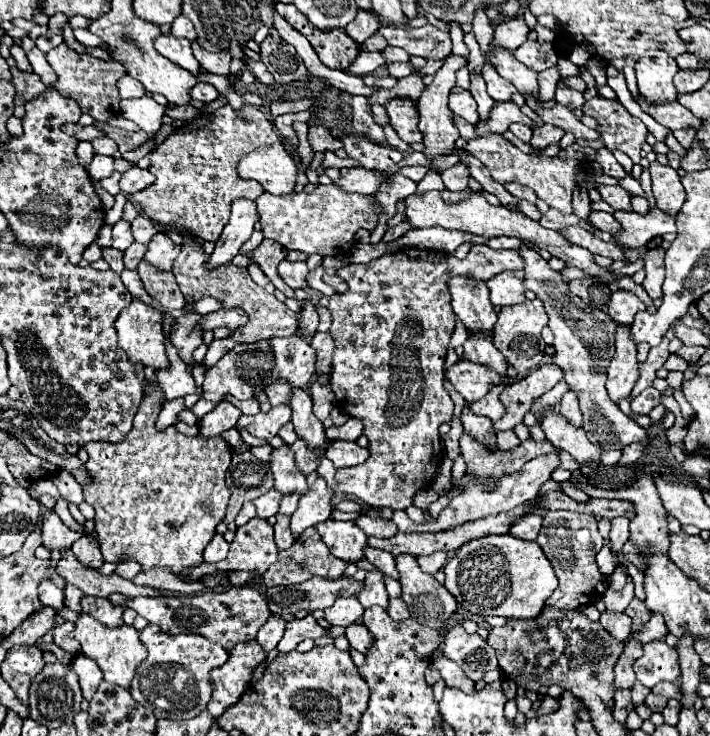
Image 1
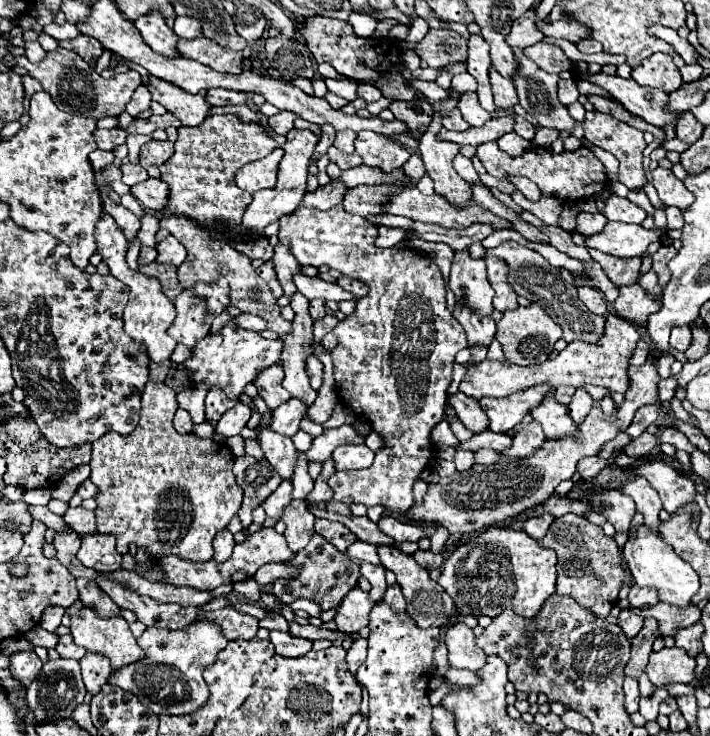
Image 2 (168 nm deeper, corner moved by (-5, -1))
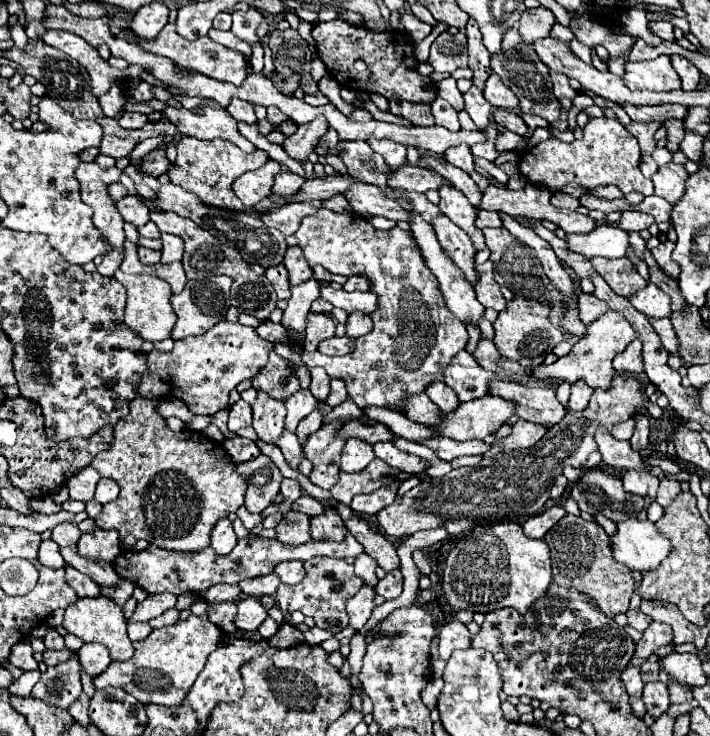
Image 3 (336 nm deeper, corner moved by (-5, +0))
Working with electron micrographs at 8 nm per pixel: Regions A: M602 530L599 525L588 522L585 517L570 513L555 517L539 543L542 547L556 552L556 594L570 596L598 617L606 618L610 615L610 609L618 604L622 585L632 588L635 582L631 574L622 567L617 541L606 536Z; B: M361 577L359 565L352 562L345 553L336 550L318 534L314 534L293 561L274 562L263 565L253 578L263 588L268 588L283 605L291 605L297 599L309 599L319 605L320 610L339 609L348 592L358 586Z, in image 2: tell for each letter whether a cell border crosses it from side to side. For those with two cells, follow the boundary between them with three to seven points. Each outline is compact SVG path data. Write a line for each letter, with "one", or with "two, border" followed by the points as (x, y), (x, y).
A: one
B: two, border (286, 563), (293, 565), (298, 570), (298, 575), (288, 579), (276, 579), (269, 587)

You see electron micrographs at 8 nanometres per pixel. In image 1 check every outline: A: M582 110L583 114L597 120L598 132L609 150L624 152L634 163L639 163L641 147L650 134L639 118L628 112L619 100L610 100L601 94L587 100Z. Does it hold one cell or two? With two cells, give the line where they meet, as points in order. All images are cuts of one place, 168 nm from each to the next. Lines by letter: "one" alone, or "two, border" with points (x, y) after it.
A: one

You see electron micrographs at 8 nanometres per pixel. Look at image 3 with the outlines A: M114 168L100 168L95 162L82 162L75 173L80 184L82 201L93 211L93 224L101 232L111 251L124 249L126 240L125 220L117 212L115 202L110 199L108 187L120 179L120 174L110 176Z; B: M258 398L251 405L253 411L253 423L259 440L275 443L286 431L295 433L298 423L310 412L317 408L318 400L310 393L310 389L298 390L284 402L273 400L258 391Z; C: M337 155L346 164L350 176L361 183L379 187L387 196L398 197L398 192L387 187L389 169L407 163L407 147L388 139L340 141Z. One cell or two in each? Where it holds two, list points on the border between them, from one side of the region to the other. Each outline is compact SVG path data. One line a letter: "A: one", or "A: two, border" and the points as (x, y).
A: one
B: two, border (283, 402), (286, 408), (284, 416), (285, 428)
C: two, border (365, 142), (380, 155), (389, 168)

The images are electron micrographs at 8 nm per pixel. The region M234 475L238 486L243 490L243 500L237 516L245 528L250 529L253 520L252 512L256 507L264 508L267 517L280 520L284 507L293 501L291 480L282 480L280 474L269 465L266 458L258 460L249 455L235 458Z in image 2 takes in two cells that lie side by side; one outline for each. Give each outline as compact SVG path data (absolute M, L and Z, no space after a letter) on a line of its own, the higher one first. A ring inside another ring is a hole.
M249 455L235 458L234 475L238 486L243 490L243 500L237 516L242 525L250 529L254 509L261 506L283 480L266 458L258 460Z
M283 480L282 483L280 483L278 489L273 491L261 505L267 517L271 517L275 520L281 519L284 507L293 501L292 490L291 480Z

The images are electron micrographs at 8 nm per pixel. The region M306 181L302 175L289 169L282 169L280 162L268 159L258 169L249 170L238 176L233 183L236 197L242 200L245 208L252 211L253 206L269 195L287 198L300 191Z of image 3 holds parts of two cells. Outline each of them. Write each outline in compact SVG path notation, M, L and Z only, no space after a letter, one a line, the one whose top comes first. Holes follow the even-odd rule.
M268 159L258 169L249 170L238 176L233 183L236 197L242 200L245 208L252 211L253 206L271 195L275 177L281 172L282 165L273 159Z
M281 169L275 177L274 185L271 188L271 195L287 198L294 196L296 192L300 191L302 185L306 181L302 175L295 174L289 169Z

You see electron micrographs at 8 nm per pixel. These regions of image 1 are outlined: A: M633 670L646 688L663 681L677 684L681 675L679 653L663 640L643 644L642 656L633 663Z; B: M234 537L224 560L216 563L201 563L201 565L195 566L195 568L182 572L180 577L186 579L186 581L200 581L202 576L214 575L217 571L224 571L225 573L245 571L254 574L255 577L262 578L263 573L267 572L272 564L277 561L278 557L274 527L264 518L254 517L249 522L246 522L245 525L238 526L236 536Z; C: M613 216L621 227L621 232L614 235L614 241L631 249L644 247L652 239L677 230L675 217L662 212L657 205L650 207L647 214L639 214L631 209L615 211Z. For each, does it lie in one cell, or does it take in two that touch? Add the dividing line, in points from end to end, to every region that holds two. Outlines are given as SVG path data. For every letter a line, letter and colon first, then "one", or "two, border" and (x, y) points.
A: one
B: one
C: one

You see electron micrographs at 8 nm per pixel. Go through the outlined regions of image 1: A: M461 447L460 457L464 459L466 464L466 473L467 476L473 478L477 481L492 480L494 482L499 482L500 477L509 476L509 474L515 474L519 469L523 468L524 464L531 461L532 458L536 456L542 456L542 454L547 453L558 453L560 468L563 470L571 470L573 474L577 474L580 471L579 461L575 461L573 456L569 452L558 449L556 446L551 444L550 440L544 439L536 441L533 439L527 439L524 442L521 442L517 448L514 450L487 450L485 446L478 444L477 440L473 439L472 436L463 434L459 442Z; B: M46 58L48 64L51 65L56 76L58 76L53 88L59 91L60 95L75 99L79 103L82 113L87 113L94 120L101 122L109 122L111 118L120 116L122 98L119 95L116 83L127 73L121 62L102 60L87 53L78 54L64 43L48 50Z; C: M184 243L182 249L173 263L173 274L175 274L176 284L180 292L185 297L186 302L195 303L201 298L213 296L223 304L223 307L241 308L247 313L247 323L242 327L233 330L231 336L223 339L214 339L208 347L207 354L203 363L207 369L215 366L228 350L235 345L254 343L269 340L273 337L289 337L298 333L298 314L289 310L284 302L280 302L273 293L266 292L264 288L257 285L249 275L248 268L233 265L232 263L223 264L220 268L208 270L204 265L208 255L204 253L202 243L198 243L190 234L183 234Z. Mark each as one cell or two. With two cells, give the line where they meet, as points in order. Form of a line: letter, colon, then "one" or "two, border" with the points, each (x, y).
A: one
B: one
C: one

